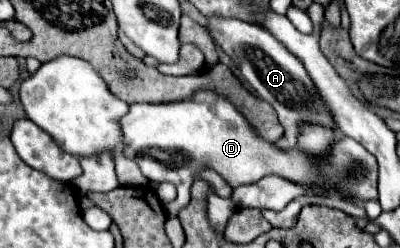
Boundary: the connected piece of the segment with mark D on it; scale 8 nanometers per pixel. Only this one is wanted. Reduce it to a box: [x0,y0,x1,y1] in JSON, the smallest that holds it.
[119,91,377,217]

